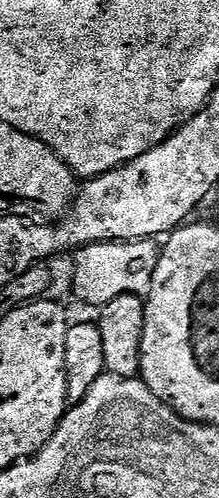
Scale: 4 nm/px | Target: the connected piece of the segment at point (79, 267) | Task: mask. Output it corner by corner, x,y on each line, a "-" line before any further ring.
156,239
107,241
78,248
73,258
73,294
81,302
102,308
121,294
146,297
152,286
161,251

